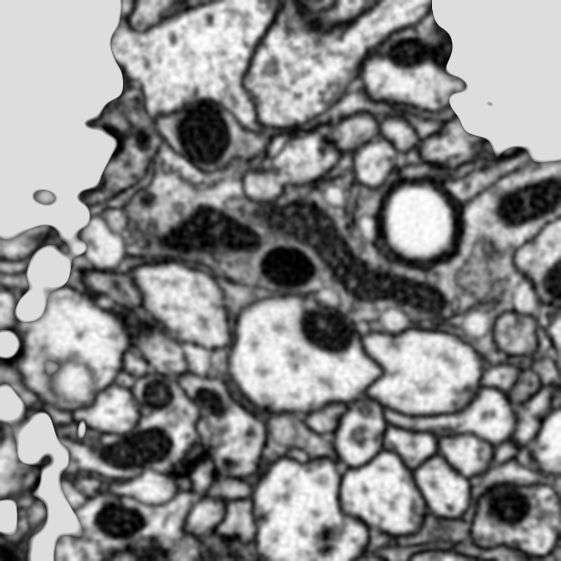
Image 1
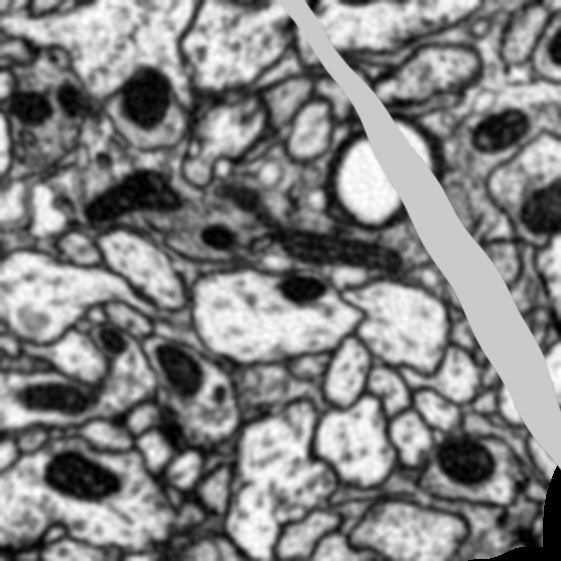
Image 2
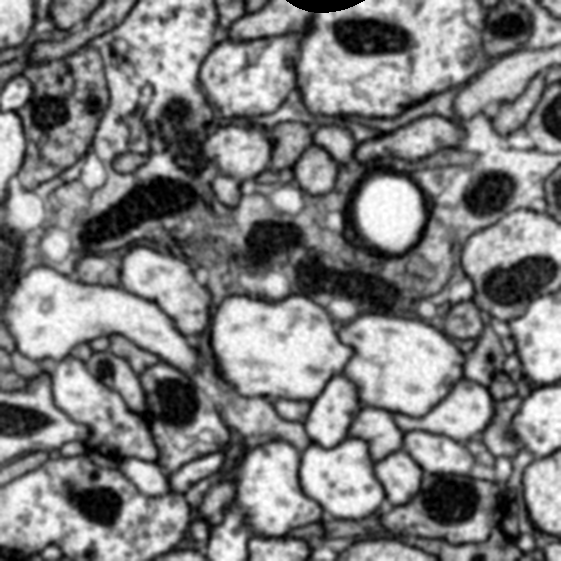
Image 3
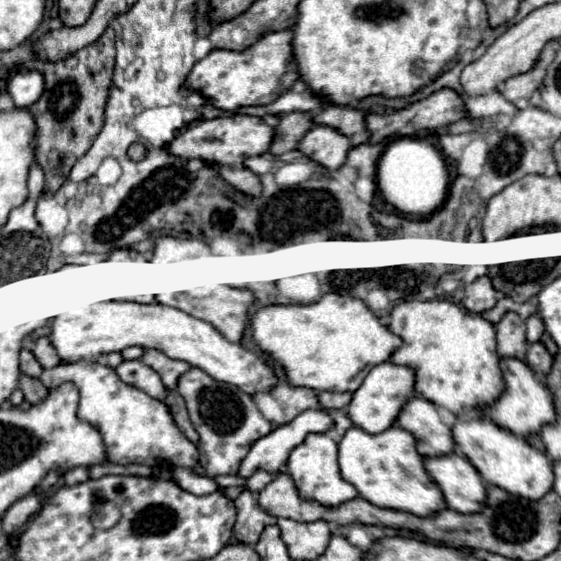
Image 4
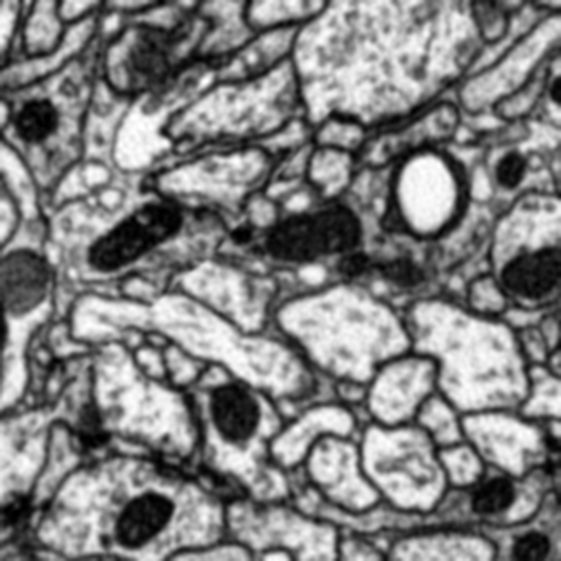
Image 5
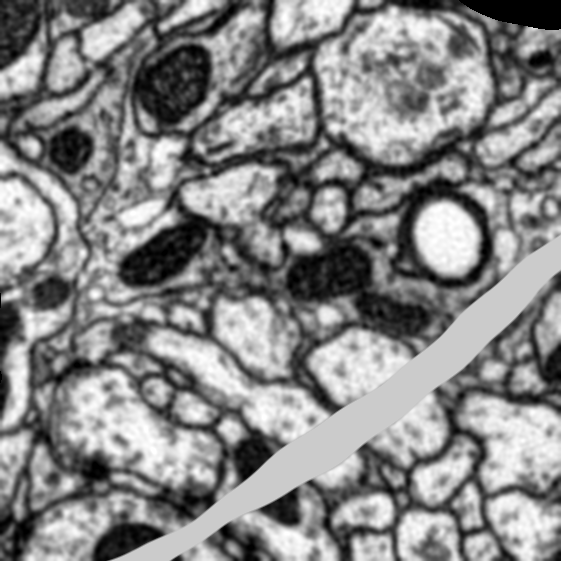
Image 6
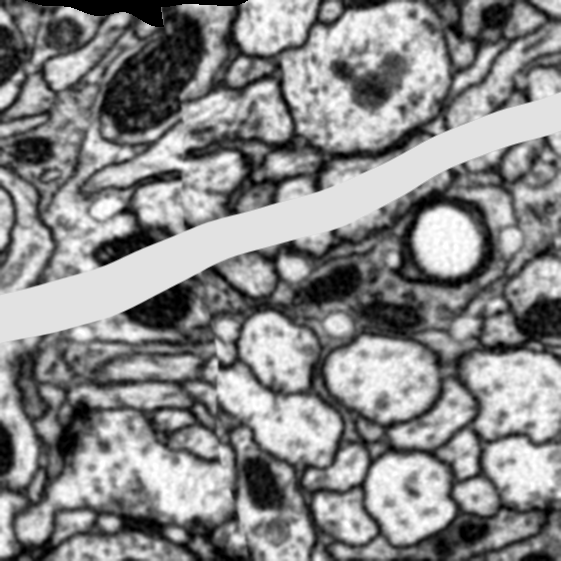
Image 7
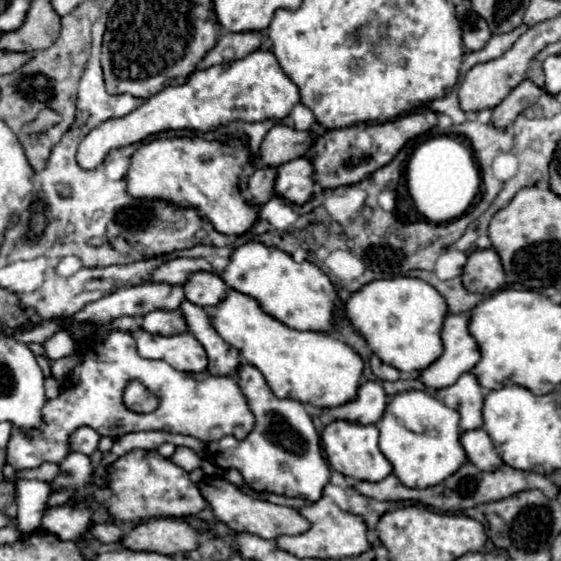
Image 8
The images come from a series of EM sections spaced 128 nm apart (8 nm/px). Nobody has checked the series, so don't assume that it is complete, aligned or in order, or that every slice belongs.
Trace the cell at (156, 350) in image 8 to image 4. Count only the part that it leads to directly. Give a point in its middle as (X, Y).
(170, 370)

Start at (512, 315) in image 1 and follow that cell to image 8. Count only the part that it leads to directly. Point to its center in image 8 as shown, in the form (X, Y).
(483, 274)

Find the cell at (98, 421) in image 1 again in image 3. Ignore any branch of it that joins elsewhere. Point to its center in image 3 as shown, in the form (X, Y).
(118, 434)

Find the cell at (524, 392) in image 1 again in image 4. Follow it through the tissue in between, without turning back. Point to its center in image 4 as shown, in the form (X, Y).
(538, 359)

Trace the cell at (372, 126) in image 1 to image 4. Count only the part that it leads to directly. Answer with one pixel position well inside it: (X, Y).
(296, 123)

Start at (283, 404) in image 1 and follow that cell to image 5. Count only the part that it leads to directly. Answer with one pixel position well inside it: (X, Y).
(344, 330)

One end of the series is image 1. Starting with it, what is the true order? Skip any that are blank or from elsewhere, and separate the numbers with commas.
1, 2, 3, 4, 5, 6, 7, 8

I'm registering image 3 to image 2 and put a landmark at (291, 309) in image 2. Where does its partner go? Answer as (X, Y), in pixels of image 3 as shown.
(277, 339)

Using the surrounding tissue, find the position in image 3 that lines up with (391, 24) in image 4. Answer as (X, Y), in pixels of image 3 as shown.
(372, 53)

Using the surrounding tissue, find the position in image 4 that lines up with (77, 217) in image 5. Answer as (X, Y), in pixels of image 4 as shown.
(83, 197)

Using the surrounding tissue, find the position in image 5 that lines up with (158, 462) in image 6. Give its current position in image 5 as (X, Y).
(154, 427)

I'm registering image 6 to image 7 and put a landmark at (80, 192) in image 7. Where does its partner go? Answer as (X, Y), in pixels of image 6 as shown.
(110, 203)

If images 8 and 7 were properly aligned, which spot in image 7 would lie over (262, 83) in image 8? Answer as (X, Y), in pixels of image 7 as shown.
(257, 116)

